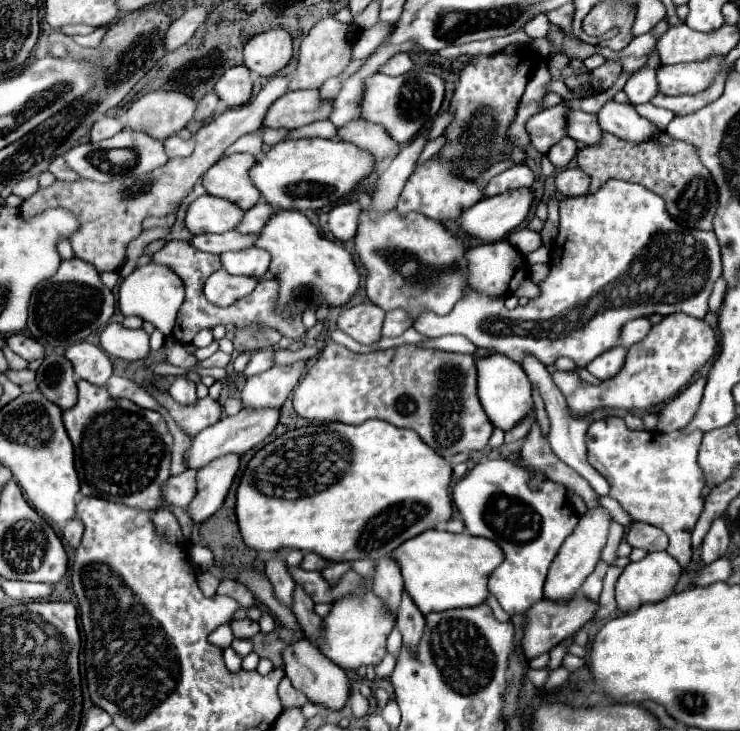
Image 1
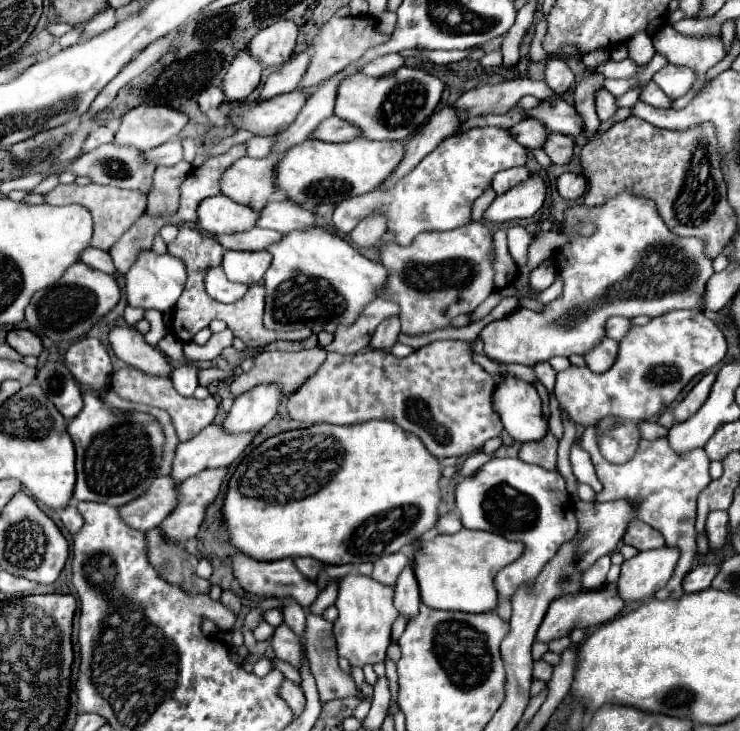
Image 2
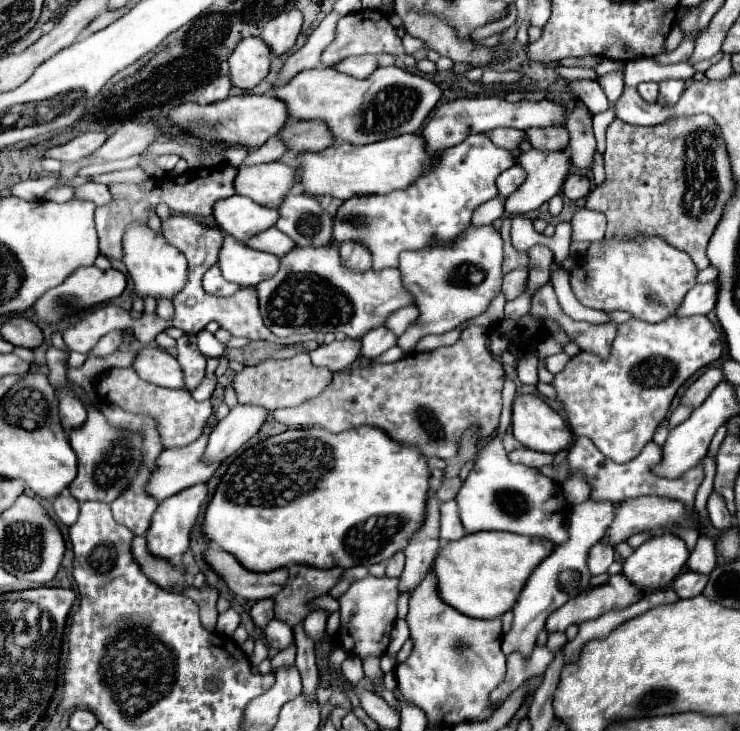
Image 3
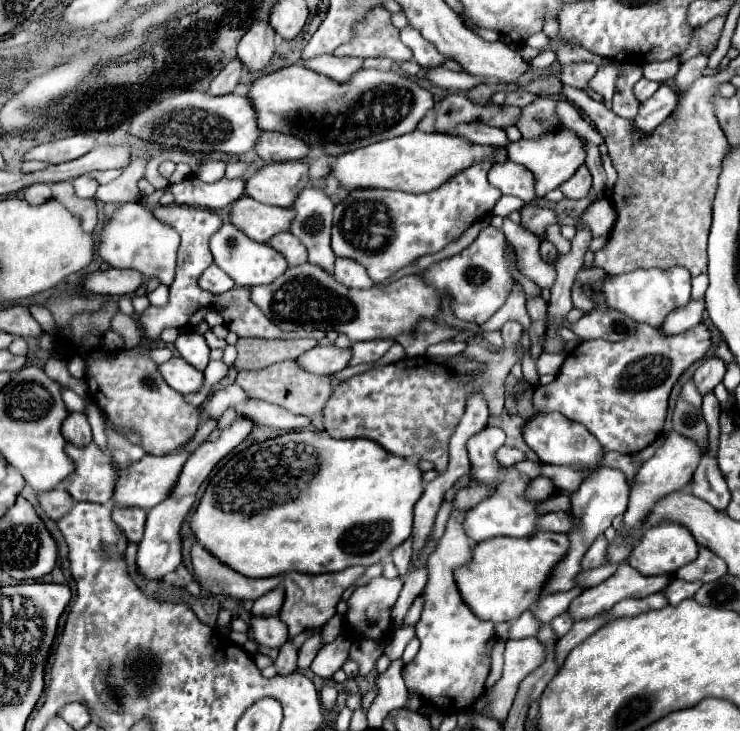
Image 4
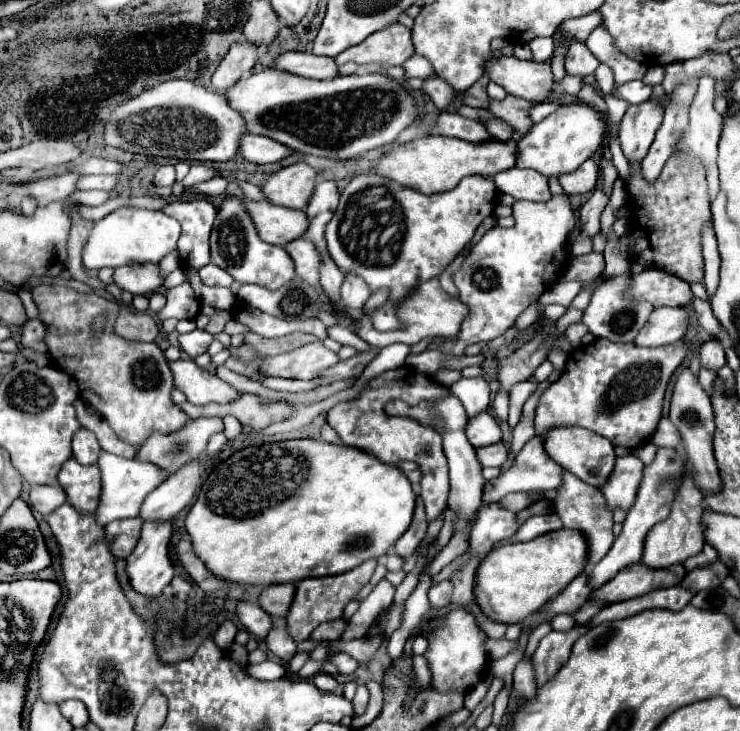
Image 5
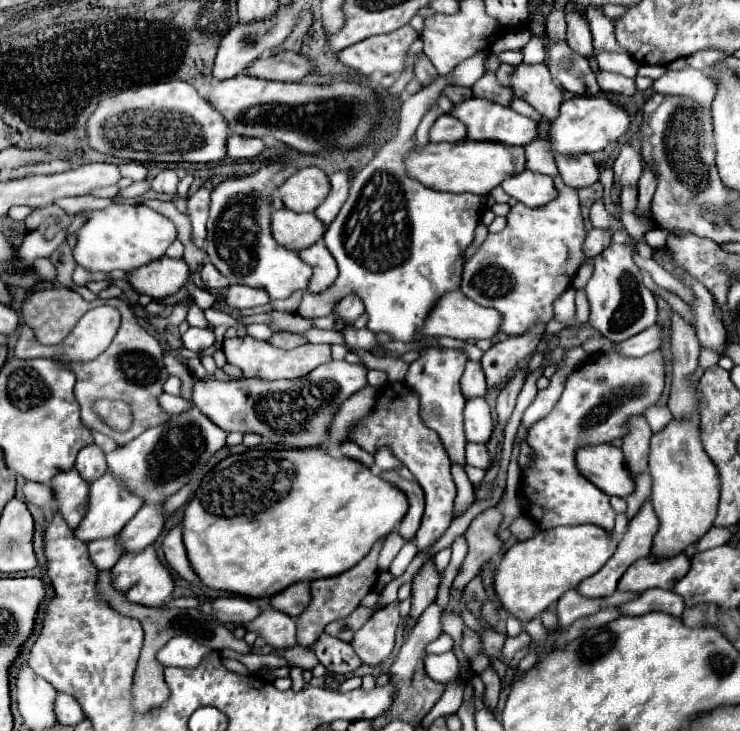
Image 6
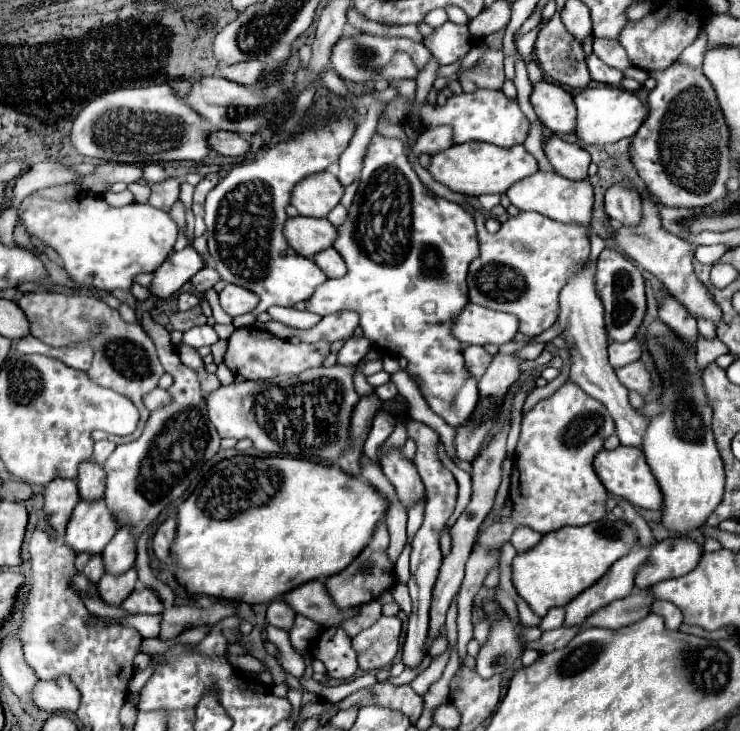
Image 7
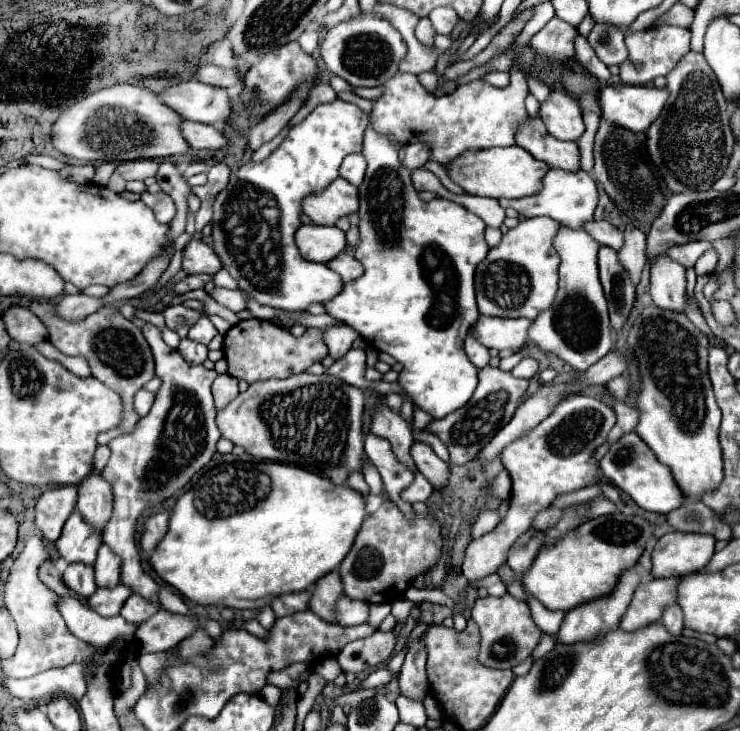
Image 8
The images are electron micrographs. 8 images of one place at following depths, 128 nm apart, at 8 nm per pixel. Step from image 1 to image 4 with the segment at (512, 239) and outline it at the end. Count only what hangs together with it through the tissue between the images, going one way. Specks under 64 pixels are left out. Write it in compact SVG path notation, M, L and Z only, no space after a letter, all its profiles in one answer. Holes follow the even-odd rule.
M600 198L584 210L584 214L576 220L576 226L590 230L592 236L606 236L612 230L614 220L614 206L608 198ZM508 320L500 331L504 350L492 352L482 344L468 344L460 354L462 360L474 360L482 366L472 374L458 372L452 364L438 364L424 356L376 366L366 374L340 382L322 410L324 430L332 438L370 438L402 458L414 462L430 460L442 472L448 466L448 442L464 414L468 394L484 394L490 416L500 416L504 408L504 380L518 360L514 344L520 342L522 326ZM464 376L472 380L464 382Z

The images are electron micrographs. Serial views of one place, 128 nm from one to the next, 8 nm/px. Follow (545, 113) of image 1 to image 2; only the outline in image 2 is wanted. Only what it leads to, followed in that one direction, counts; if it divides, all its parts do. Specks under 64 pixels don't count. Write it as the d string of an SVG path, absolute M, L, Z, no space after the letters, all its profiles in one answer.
M526 118L520 124L512 126L510 132L514 134L514 138L524 146L524 148L544 148L544 142L548 138L550 132L544 130L542 122L536 122L536 118Z

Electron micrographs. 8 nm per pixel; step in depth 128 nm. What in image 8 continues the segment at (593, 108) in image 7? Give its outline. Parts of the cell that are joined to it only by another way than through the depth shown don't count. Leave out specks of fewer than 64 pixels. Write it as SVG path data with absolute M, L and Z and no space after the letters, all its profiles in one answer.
M608 84L598 92L600 114L606 122L630 132L644 132L668 100L666 88Z

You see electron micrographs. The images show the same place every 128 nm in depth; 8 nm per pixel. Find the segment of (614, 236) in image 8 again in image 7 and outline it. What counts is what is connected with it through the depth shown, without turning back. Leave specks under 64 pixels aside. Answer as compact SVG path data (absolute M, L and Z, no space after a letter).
M642 198L642 220L638 226L622 226L616 230L616 242L618 248L622 252L626 252L630 258L634 258L638 264L644 266L644 270L648 270L650 274L654 274L656 278L660 278L664 282L664 286L668 288L668 292L698 320L710 320L714 322L714 326L720 322L722 318L722 310L720 306L716 306L712 292L696 278L694 268L692 268L692 256L696 246L684 242L682 238L668 234L668 230L664 230L660 226L660 208L656 202L652 202L650 198Z

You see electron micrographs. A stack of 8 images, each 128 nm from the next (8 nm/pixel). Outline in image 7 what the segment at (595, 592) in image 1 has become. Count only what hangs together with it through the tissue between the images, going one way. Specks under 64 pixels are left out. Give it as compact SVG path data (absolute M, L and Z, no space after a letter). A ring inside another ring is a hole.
M642 360L616 368L616 376L630 392L638 392L640 396L646 396L652 390L652 376ZM564 382L550 398L540 400L524 418L522 432L516 446L516 462L510 486L510 500L514 504L512 516L492 524L486 528L478 546L472 550L466 562L466 578L458 592L458 656L460 666L464 666L466 644L472 640L472 600L480 590L488 570L498 560L500 552L490 552L492 548L500 548L506 540L510 540L514 528L530 526L540 534L554 532L562 526L582 526L596 520L606 518L606 500L608 492L594 472L586 472L586 466L592 466L592 458L608 436L616 432L612 416L604 410L602 402L588 398L574 382ZM516 470L518 470L518 486L516 486Z

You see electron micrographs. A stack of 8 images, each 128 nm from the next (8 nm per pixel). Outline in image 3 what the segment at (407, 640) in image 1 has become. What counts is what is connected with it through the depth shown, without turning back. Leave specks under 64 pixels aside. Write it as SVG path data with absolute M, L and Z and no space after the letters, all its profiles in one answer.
M430 490L428 508L426 508L426 520L422 528L410 538L404 554L406 554L406 568L400 576L398 592L412 594L416 586L424 580L424 576L432 568L432 560L436 552L440 550L440 512L438 504L434 500L434 490Z

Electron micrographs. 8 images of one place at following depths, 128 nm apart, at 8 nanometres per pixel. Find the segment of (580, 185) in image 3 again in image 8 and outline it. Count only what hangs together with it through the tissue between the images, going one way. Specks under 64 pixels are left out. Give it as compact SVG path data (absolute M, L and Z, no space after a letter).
M528 118L516 132L516 144L528 150L534 158L546 162L550 168L580 170L580 148L576 142L558 140L548 134L540 118Z

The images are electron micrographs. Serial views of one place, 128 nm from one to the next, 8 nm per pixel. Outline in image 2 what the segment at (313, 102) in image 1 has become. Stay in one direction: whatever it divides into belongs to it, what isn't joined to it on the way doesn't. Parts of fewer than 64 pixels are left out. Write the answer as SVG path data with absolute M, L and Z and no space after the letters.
M304 90L280 94L256 106L250 106L242 114L236 114L234 124L238 128L250 130L256 136L272 136L280 130L286 130L296 120L296 114L302 110L306 100L308 94Z

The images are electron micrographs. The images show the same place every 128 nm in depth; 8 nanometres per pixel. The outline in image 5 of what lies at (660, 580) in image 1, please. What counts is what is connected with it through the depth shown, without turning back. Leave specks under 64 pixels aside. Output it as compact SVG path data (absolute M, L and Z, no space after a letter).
M686 470L682 486L680 486L680 490L676 494L676 500L672 504L670 516L664 522L658 522L648 532L646 542L644 542L644 554L642 554L640 562L646 564L652 570L660 570L660 568L668 568L672 564L682 564L690 556L696 556L698 552L702 552L702 548L704 548L704 536L702 536L702 528L700 528L702 510L704 510L702 494L694 486L690 470Z

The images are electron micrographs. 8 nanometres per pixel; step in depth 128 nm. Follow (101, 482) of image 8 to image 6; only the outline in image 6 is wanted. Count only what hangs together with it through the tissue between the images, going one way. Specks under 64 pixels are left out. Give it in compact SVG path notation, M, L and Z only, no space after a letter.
M88 444L78 452L76 458L76 470L80 472L80 476L88 482L94 482L98 476L104 474L104 470L108 470L106 466L106 454L96 446L96 444Z

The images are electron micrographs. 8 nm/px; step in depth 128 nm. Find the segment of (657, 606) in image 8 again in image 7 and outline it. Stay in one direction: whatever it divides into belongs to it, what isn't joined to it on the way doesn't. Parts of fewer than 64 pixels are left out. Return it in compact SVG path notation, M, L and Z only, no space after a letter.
M634 590L628 598L620 598L604 606L604 610L596 610L596 614L592 614L588 622L584 622L584 628L586 626L600 626L600 628L628 626L632 622L642 620L650 612L650 604L652 604L652 598L648 596L646 590Z

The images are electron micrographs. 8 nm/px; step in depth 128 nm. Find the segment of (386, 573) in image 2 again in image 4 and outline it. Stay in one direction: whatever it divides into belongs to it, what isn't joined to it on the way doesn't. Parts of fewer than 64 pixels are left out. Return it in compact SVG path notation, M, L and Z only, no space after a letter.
M406 540L404 544L400 544L400 546L392 552L392 560L394 560L394 566L398 568L400 578L404 578L404 576L408 574L410 554L412 554L412 544L410 544L410 540Z

